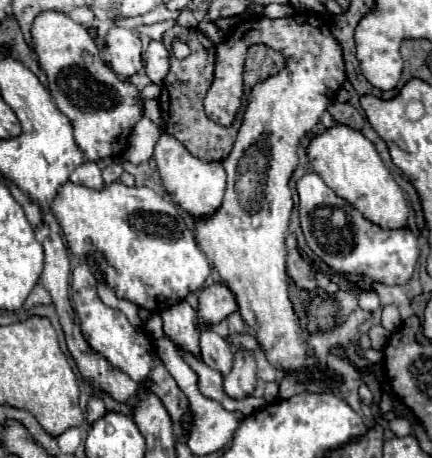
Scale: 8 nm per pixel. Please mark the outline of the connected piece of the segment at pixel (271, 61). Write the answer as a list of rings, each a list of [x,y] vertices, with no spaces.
[[[254,44],[248,48],[244,64],[246,64],[244,66],[244,90],[246,90],[246,102],[248,102],[250,88],[262,78],[278,74],[284,68],[284,58],[280,52],[264,44]]]

